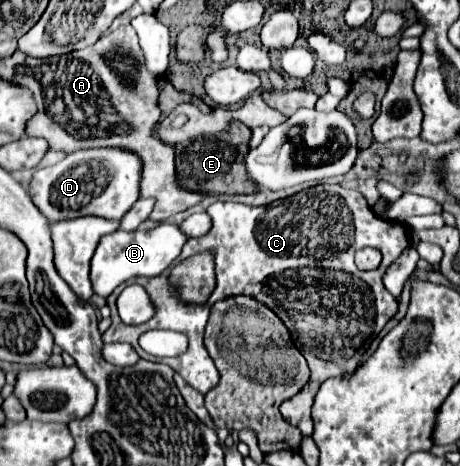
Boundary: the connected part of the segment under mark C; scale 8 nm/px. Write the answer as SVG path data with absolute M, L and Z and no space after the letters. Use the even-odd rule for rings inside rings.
M318 184L314 188L308 188L308 190L302 190L294 196L288 196L284 200L276 200L268 206L260 206L260 208L250 208L250 206L244 206L244 204L238 204L238 202L214 202L208 206L208 216L212 218L212 228L206 236L200 236L200 238L194 238L194 240L188 240L182 248L182 254L176 262L192 256L192 254L198 254L198 252L204 252L204 250L214 250L216 252L216 288L212 292L212 296L208 298L206 304L182 304L178 302L176 296L172 296L168 292L168 284L166 284L166 276L168 272L162 272L162 276L156 276L154 280L146 278L146 276L138 276L134 278L136 284L144 286L152 304L154 304L154 316L140 324L140 326L130 326L130 324L124 324L116 312L116 298L118 294L126 288L126 284L118 286L108 298L108 306L112 310L112 326L102 334L104 342L110 344L110 342L128 342L130 346L134 346L134 350L140 354L140 358L144 360L156 360L156 362L164 362L168 364L174 372L178 372L192 388L196 388L198 392L206 394L210 388L214 388L214 384L218 382L218 370L212 362L212 358L208 356L206 348L204 348L204 326L206 326L206 320L208 320L208 312L210 308L218 302L218 300L224 300L224 298L230 298L230 296L238 296L238 294L244 294L244 296L250 296L262 304L268 304L268 308L286 324L294 344L298 344L302 356L306 358L308 366L310 366L310 380L306 384L306 388L302 388L302 392L298 392L296 396L292 396L290 400L284 400L282 406L280 406L280 412L284 416L284 420L288 420L290 424L298 426L302 434L312 434L312 416L310 416L310 408L312 408L312 400L314 400L314 394L318 392L320 384L330 378L330 376L342 376L342 374L350 374L354 372L354 368L358 366L360 362L360 356L362 352L370 346L370 342L380 334L380 330L384 328L384 324L396 314L398 310L398 302L396 298L384 290L382 286L382 276L384 272L388 270L388 266L392 264L392 260L396 260L403 250L409 245L409 239L407 235L407 229L404 225L398 222L392 222L390 226L387 226L386 219L375 219L378 217L375 212L368 205L367 201L362 207L362 194L357 190L342 188L340 184ZM364 246L374 246L378 248L380 252L386 248L384 252L384 260L382 264L376 268L376 270L370 270L370 272L360 272L354 264L354 252L358 248L364 248ZM312 266L318 266L318 268L328 268L328 274L324 276L316 276L316 272L308 272L308 278L314 280L310 284L304 284L304 272L280 272L280 270L294 270L294 268L312 268ZM152 328L166 328L166 330L176 330L176 332L182 332L188 336L188 350L186 354L180 354L176 358L152 358L150 354L146 354L140 346L138 346L138 338L140 334L144 334L146 330L152 330Z

